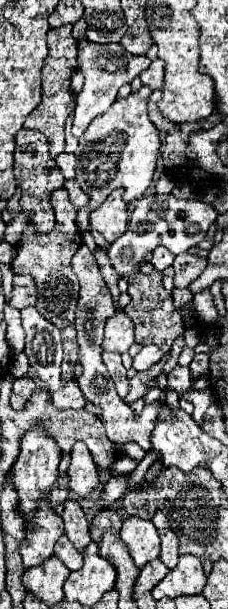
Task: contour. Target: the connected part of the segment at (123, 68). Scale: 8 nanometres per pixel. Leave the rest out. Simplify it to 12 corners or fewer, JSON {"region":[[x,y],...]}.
{"region":[[79,44],[73,136],[117,100],[151,60],[121,44]]}

